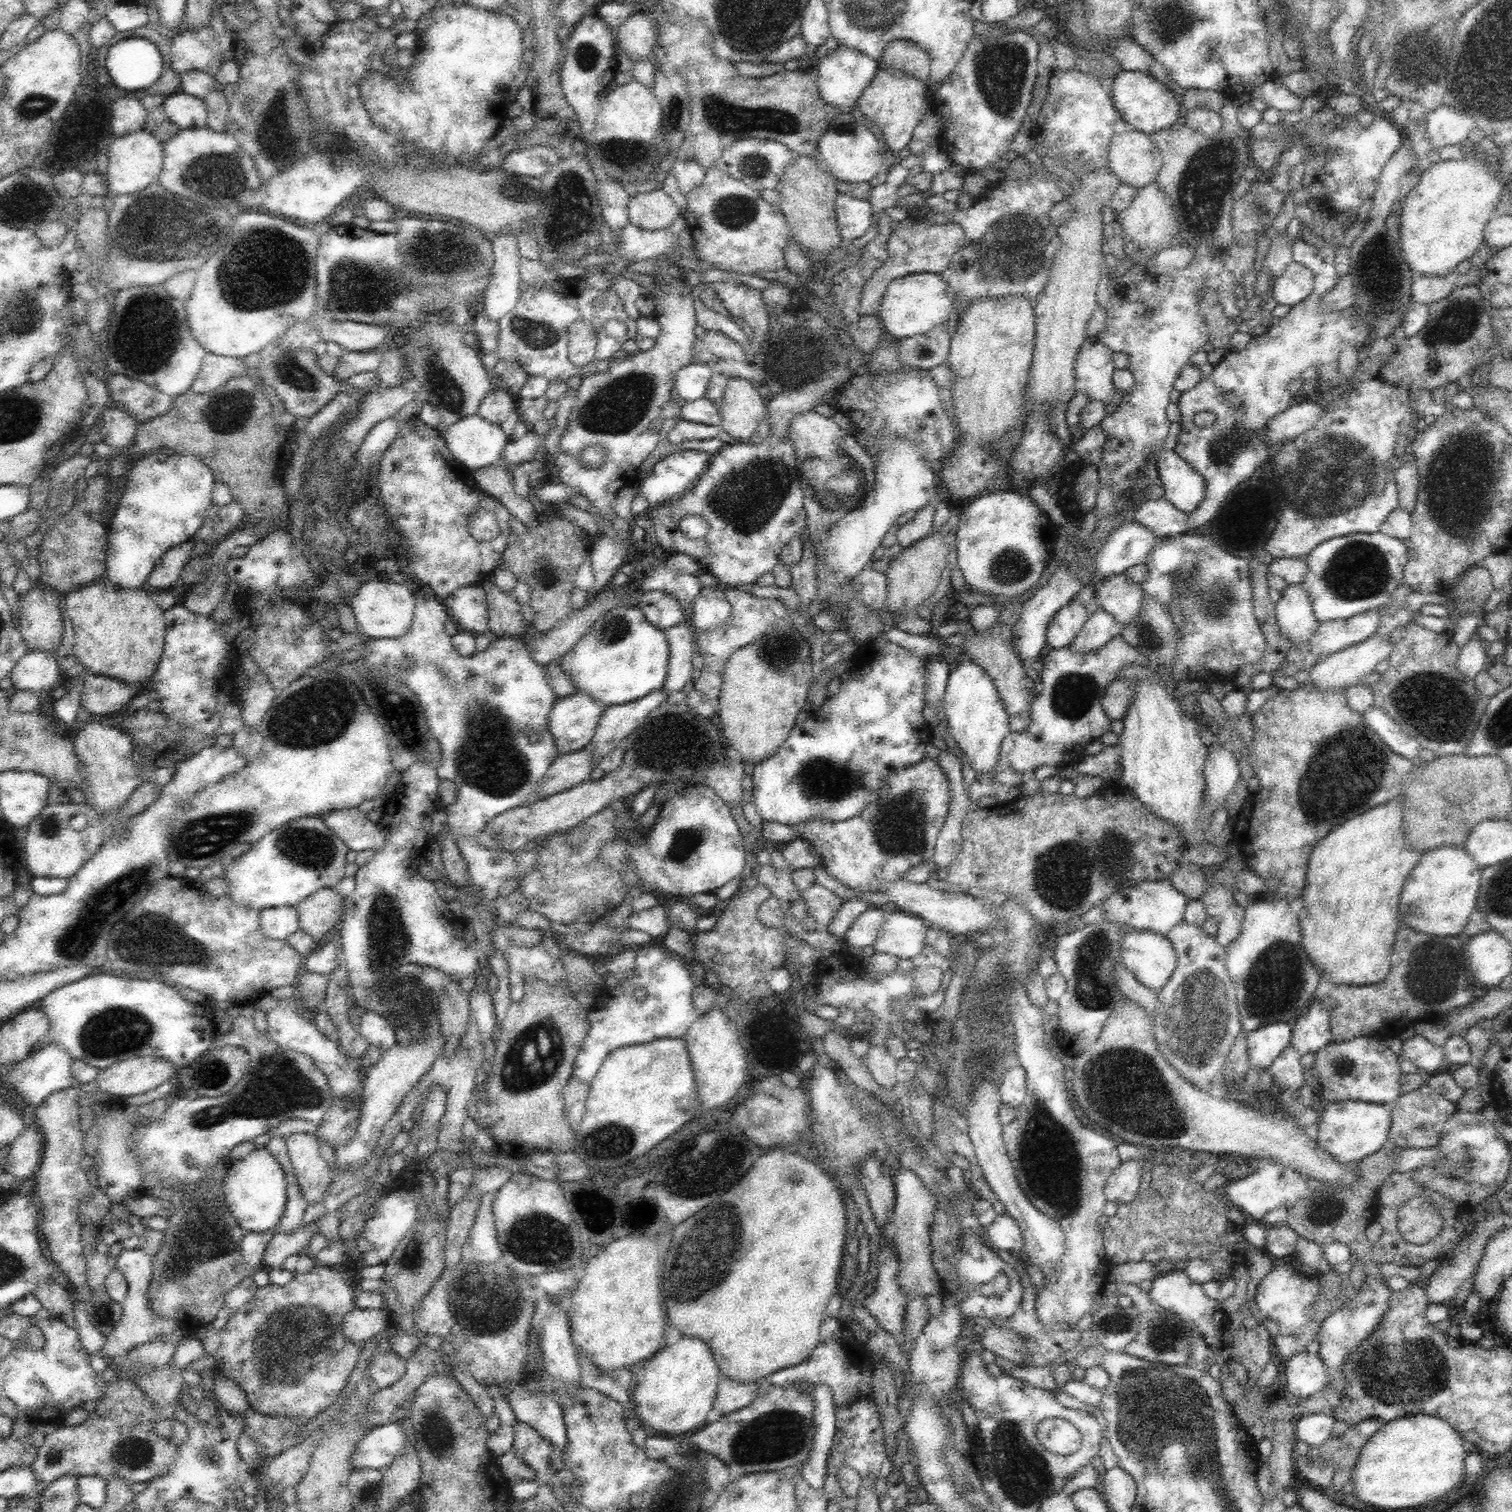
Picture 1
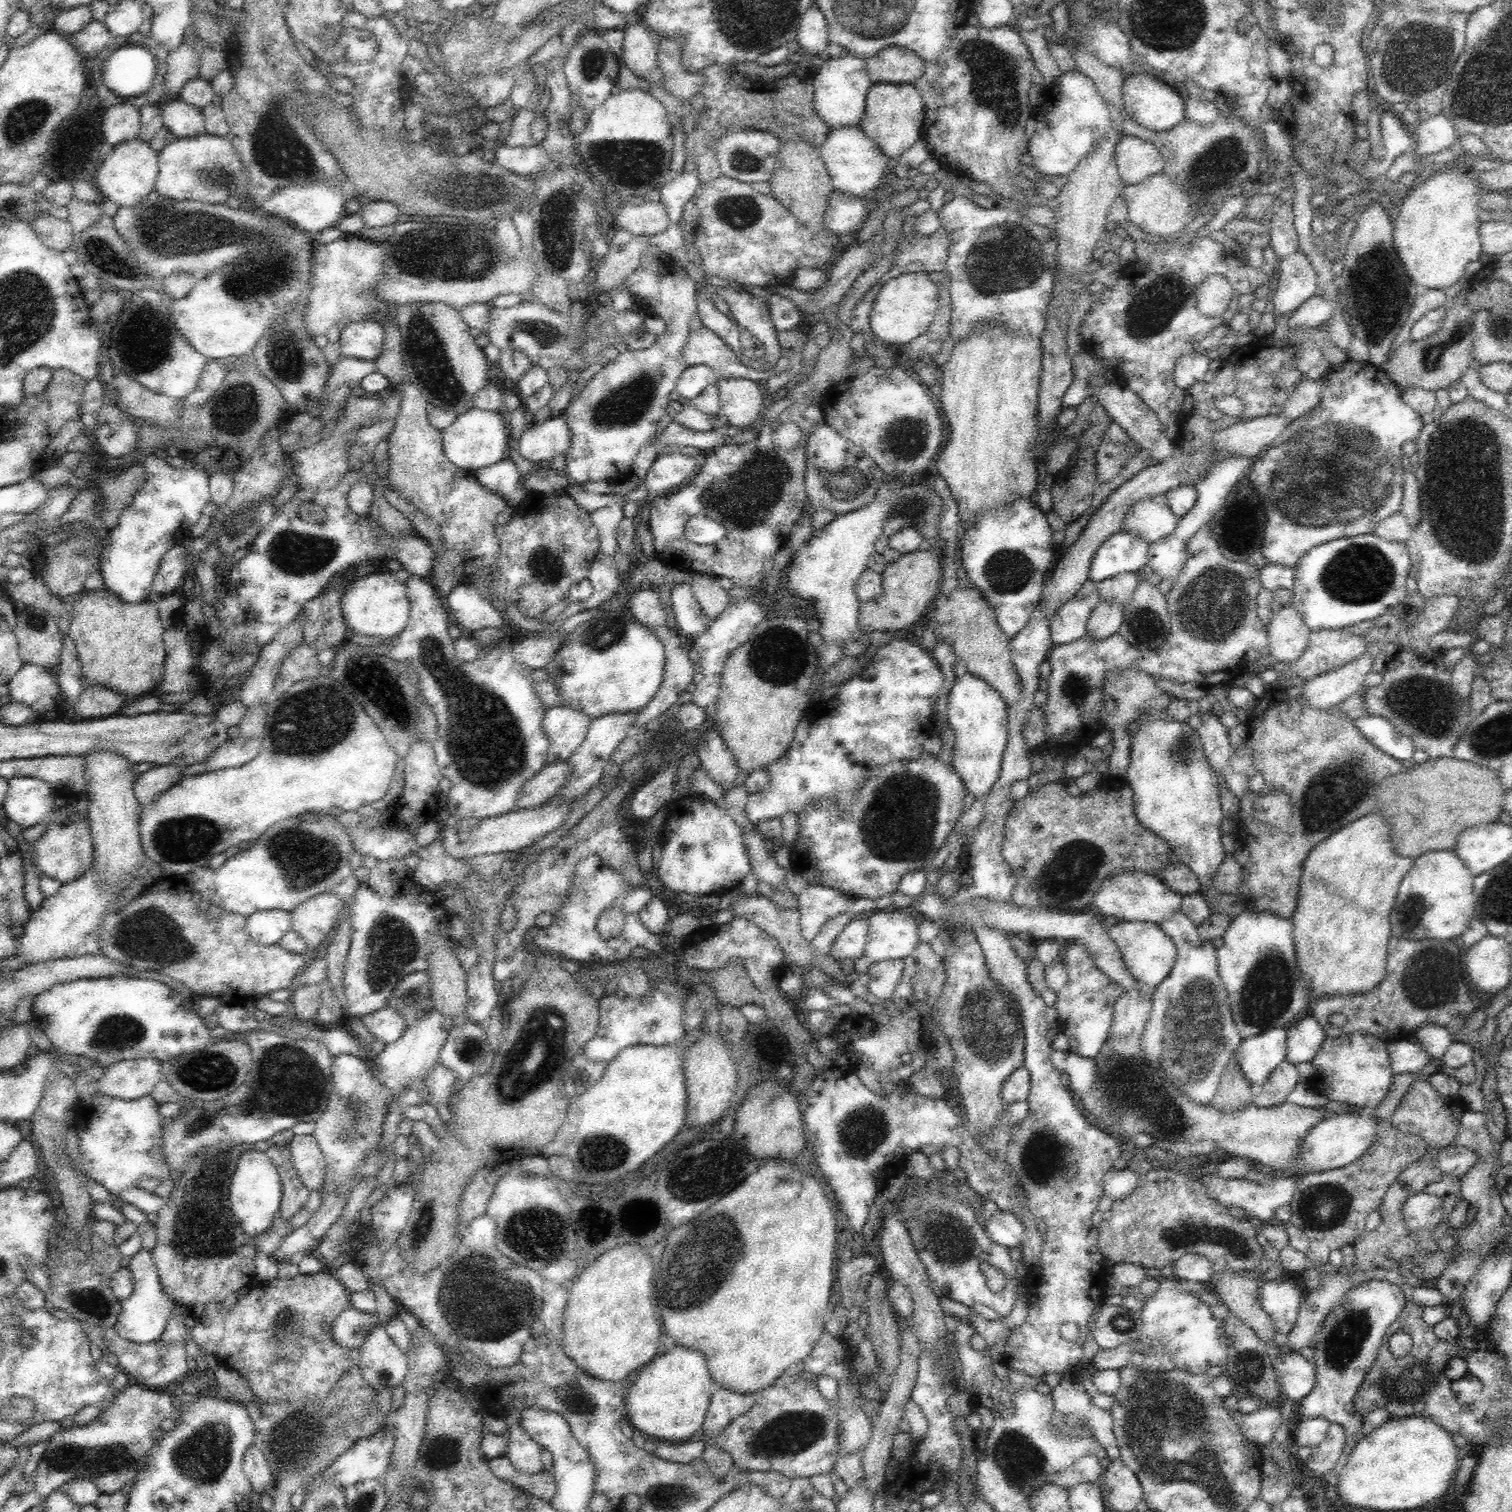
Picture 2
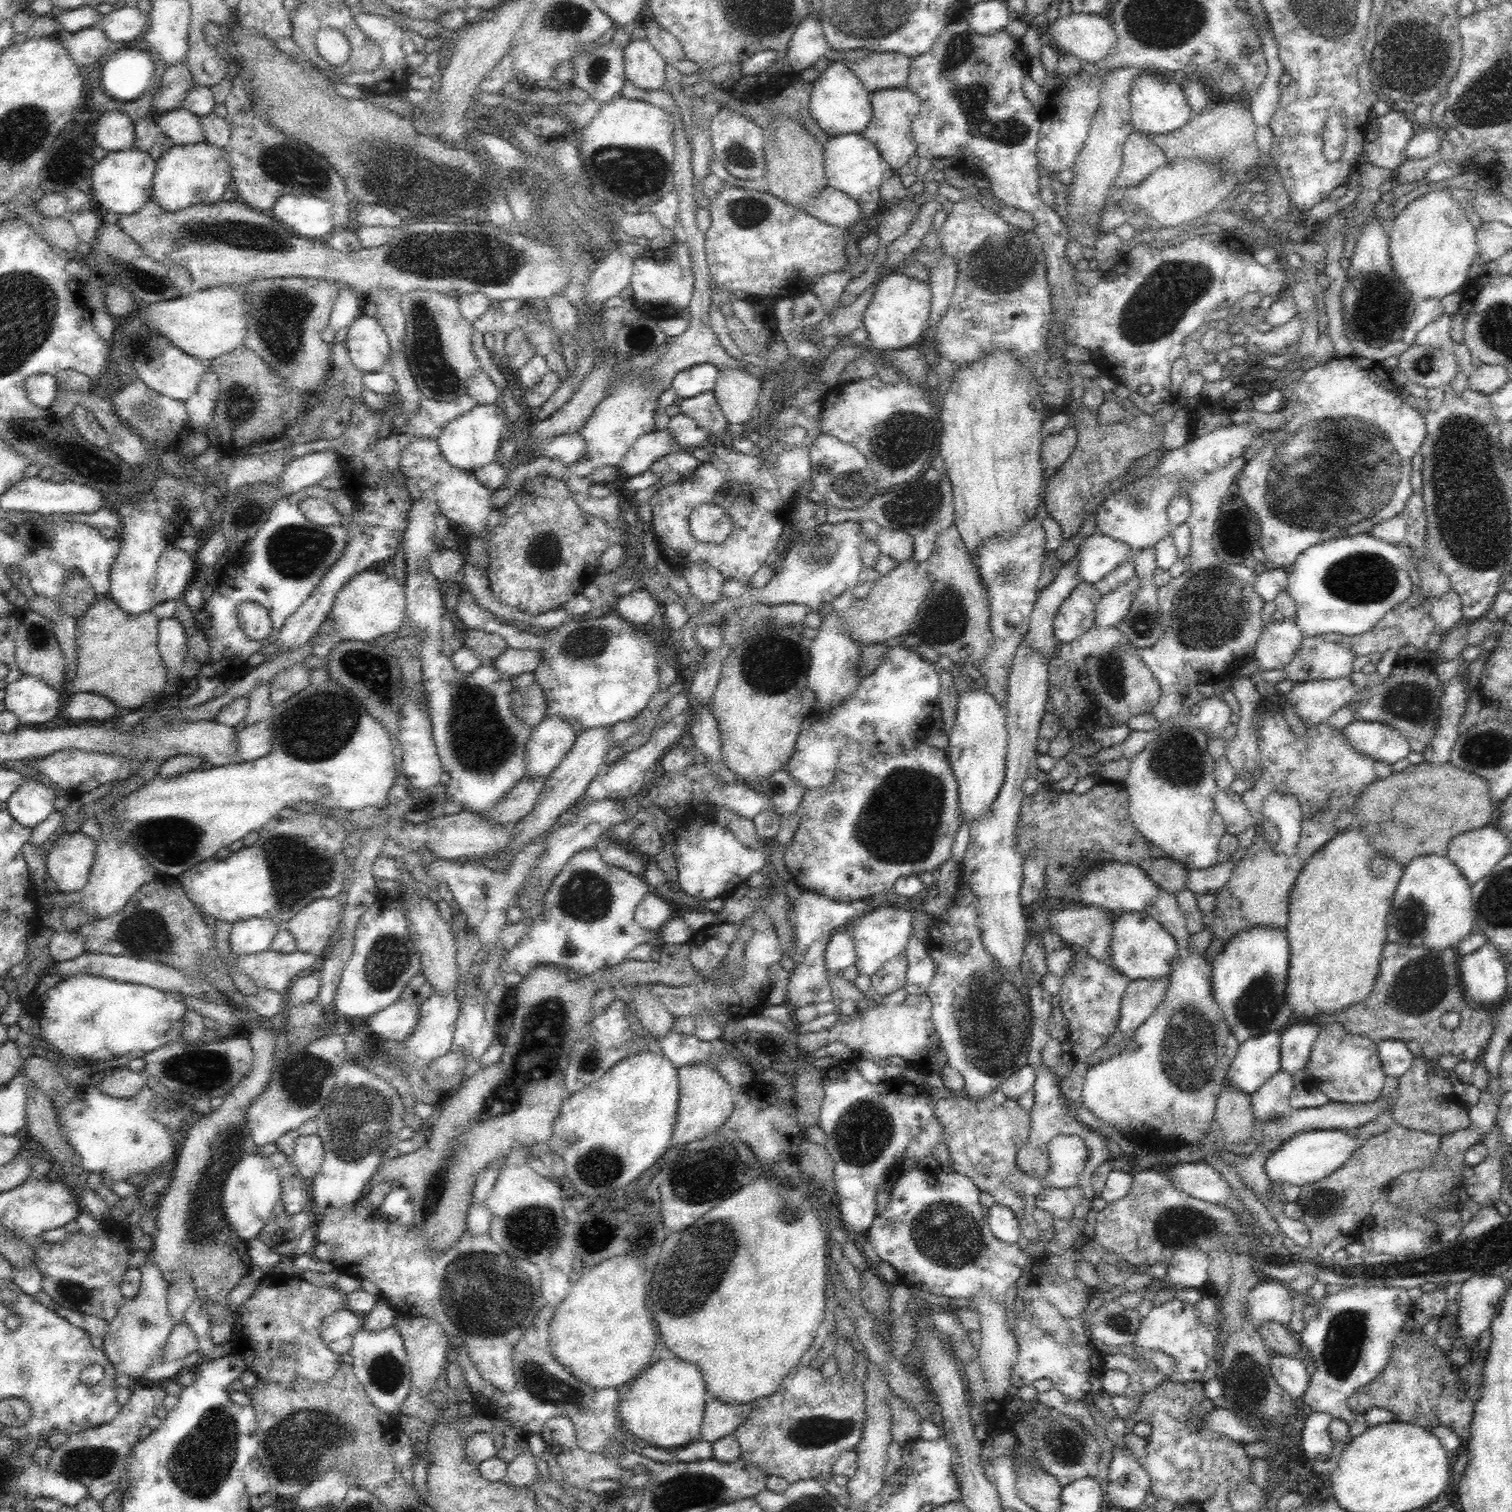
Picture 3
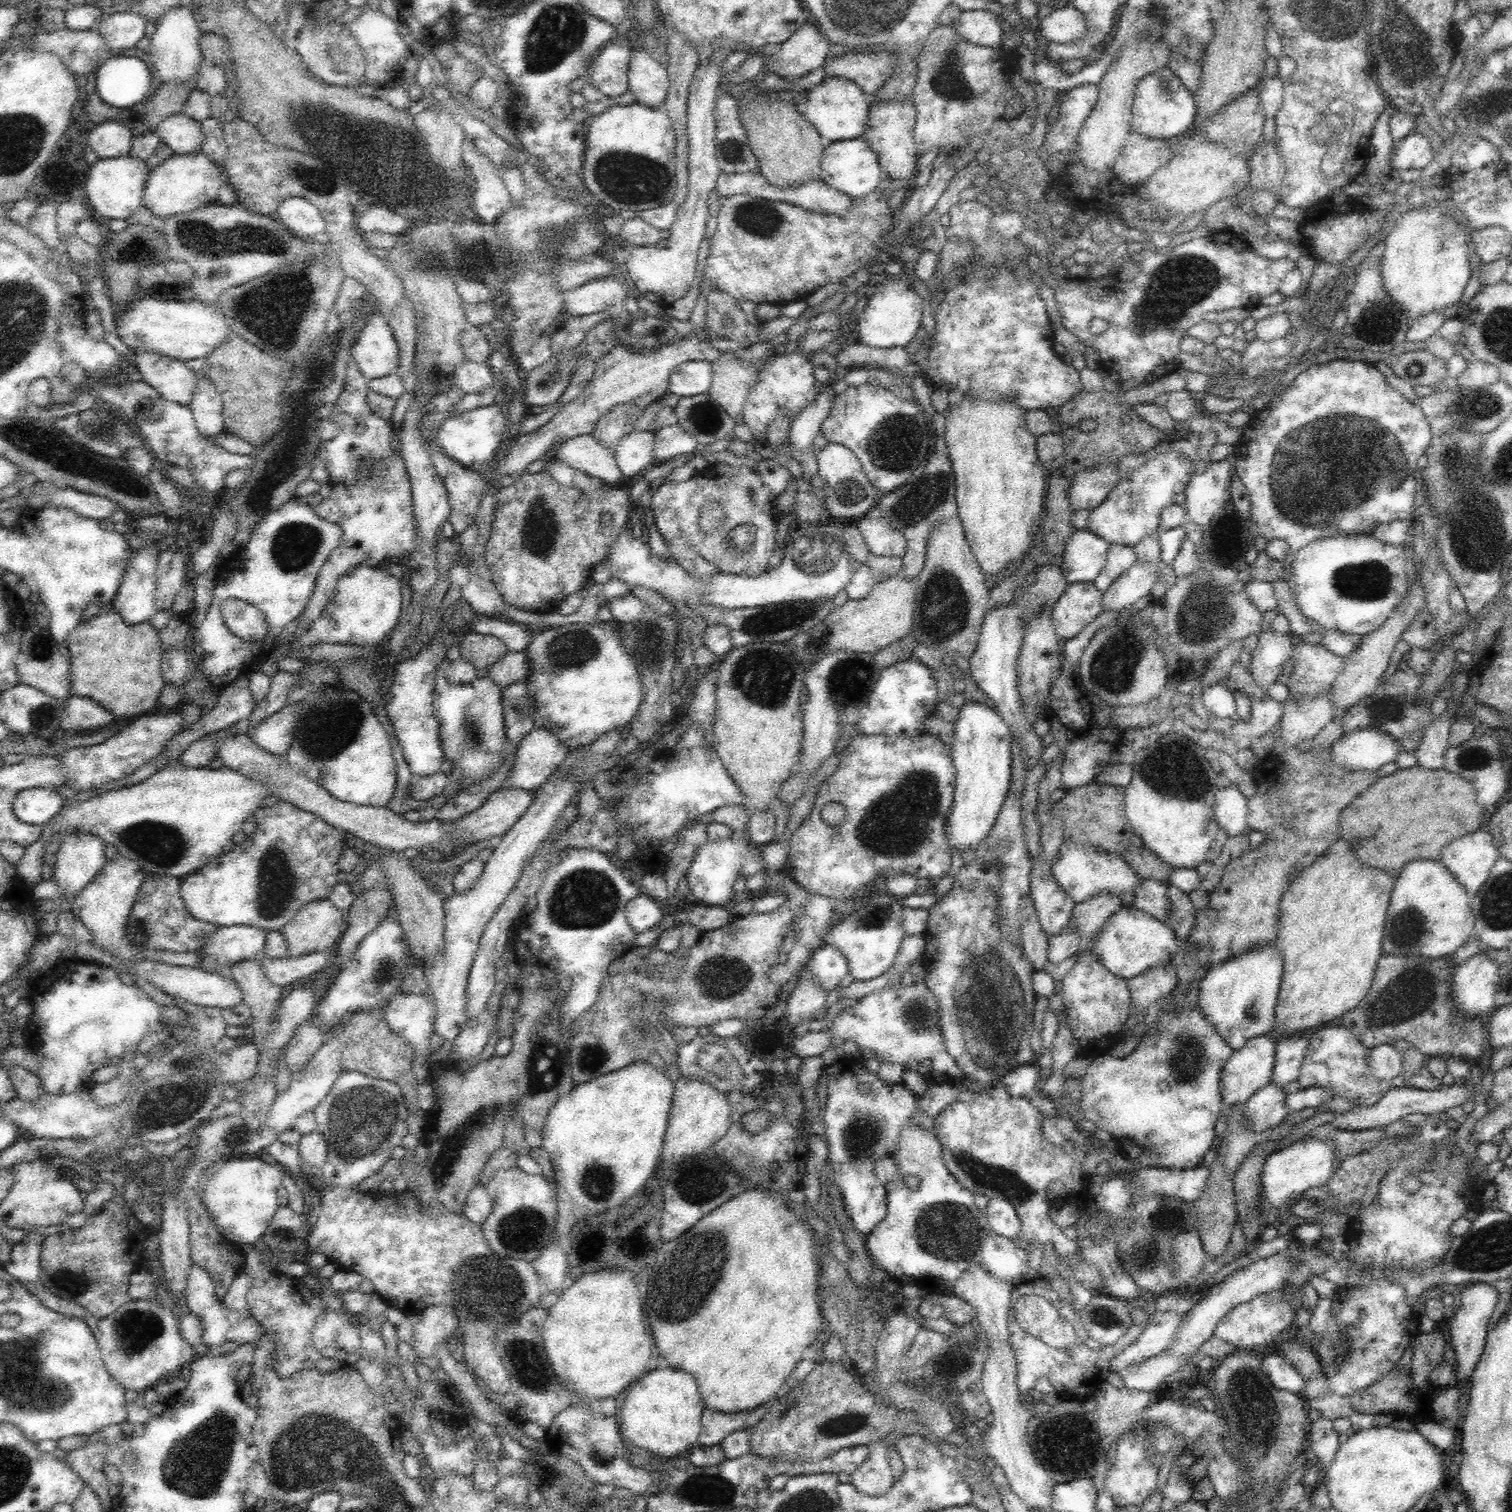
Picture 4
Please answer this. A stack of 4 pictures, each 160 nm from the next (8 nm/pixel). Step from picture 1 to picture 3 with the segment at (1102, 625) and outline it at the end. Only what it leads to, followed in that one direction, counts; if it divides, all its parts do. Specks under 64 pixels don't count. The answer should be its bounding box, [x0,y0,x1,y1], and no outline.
[1095,576,1140,626]

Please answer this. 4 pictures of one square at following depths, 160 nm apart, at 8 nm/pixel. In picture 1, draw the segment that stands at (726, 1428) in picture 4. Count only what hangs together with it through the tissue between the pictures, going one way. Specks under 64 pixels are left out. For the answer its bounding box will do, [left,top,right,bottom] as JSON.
[713,1374,760,1416]

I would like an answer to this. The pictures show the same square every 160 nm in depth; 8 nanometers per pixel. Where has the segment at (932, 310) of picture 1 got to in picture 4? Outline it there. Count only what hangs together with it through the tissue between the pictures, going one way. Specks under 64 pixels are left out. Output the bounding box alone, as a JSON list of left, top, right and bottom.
[856,276,924,348]

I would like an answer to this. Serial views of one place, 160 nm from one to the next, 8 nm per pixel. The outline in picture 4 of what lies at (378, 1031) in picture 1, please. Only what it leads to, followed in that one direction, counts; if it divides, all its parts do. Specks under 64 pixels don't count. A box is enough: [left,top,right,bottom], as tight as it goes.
[384,990,436,1058]

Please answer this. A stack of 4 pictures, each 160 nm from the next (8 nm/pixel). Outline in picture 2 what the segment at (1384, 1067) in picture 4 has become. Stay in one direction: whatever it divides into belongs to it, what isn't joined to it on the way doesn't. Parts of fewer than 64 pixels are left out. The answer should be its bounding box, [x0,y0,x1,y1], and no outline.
[1386,1038,1430,1074]

